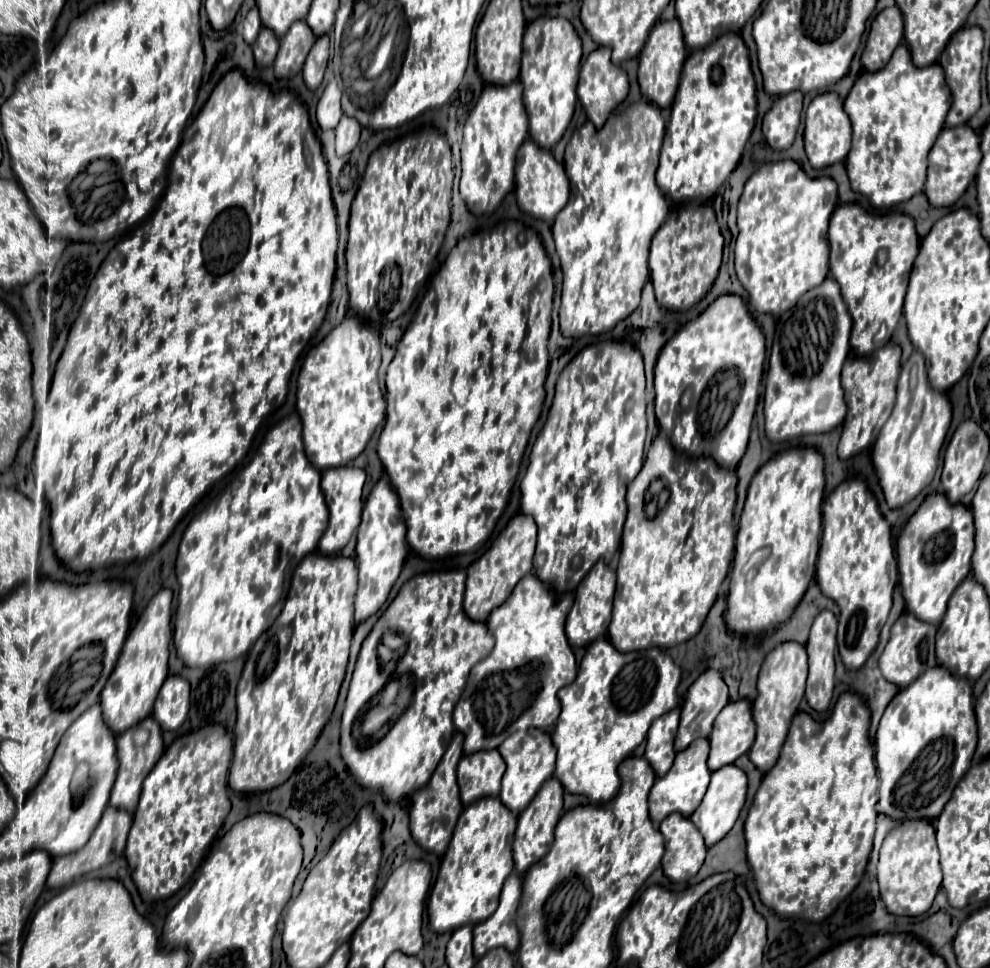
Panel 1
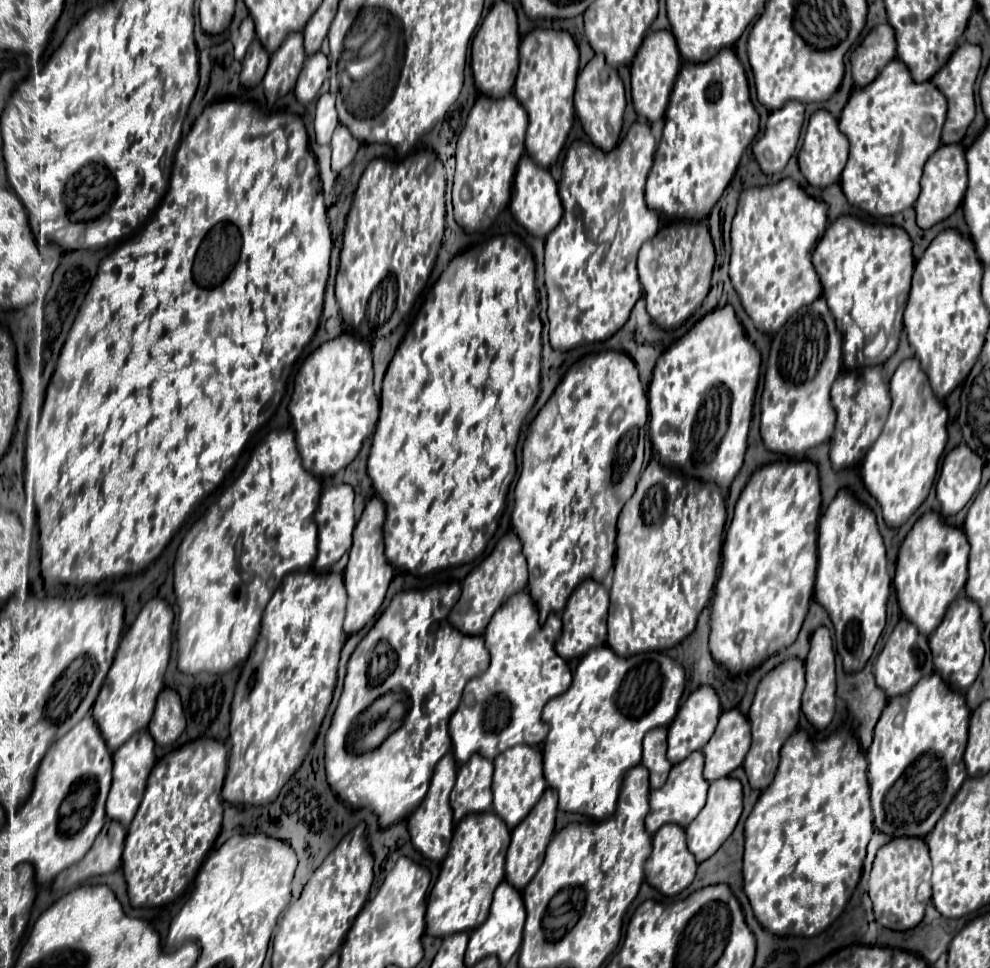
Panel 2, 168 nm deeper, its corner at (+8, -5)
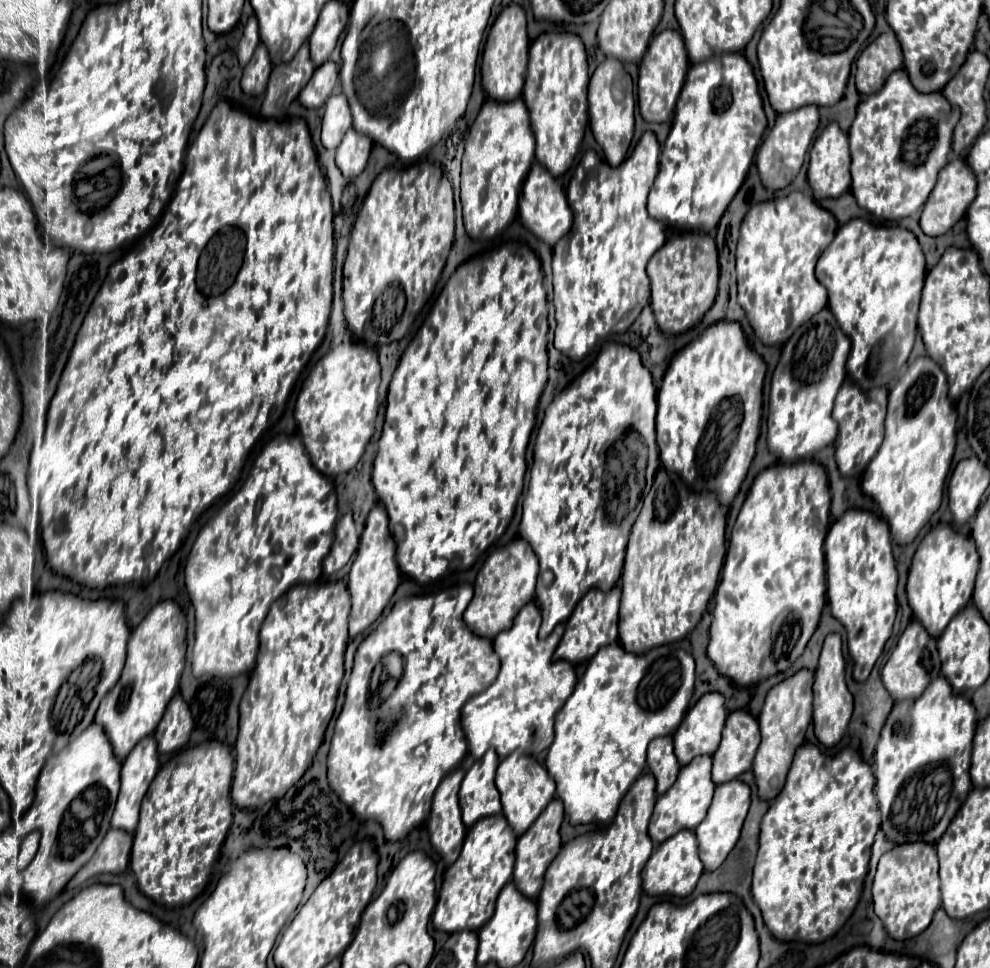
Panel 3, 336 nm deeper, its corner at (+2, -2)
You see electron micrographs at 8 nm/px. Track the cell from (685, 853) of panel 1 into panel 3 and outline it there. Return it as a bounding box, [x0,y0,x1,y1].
[642,830,704,896]

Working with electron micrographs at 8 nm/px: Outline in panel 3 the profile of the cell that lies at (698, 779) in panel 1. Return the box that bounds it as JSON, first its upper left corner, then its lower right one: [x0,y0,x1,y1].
[648,756,716,844]

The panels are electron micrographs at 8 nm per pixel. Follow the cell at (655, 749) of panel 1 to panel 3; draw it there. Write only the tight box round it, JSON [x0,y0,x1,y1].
[648,736,680,794]

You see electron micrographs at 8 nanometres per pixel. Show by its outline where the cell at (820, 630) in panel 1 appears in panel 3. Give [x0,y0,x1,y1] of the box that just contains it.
[814,634,854,748]

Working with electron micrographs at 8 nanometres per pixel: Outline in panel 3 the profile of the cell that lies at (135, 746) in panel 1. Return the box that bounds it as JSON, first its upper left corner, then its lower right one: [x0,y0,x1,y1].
[112,736,159,832]

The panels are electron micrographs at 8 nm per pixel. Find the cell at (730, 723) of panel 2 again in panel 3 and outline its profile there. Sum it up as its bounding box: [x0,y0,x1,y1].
[714,710,760,784]

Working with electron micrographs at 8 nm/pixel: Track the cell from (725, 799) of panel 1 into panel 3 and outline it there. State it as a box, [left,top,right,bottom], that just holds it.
[694,780,750,872]

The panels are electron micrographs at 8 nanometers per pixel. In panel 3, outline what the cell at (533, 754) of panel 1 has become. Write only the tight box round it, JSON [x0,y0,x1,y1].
[496,750,556,836]

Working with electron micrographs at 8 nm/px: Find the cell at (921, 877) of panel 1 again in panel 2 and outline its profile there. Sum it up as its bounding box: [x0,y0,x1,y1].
[870,837,930,931]

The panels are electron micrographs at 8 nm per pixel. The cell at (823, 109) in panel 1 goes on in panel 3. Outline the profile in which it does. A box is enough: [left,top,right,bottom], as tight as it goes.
[808,122,850,198]

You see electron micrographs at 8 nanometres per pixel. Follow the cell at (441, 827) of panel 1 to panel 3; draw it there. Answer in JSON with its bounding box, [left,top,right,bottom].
[428,768,466,866]

